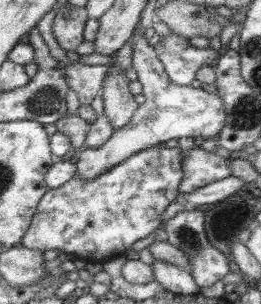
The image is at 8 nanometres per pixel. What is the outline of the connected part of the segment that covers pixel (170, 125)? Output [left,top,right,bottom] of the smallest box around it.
[74,32,226,180]

